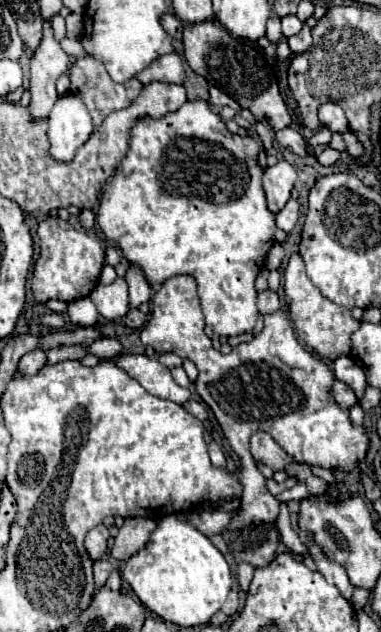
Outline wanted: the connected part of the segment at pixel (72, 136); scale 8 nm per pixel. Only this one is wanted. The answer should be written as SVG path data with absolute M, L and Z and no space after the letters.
M65 95L57 99L49 115L49 153L55 161L69 163L75 157L75 151L89 139L93 133L91 115L85 103L79 97Z

